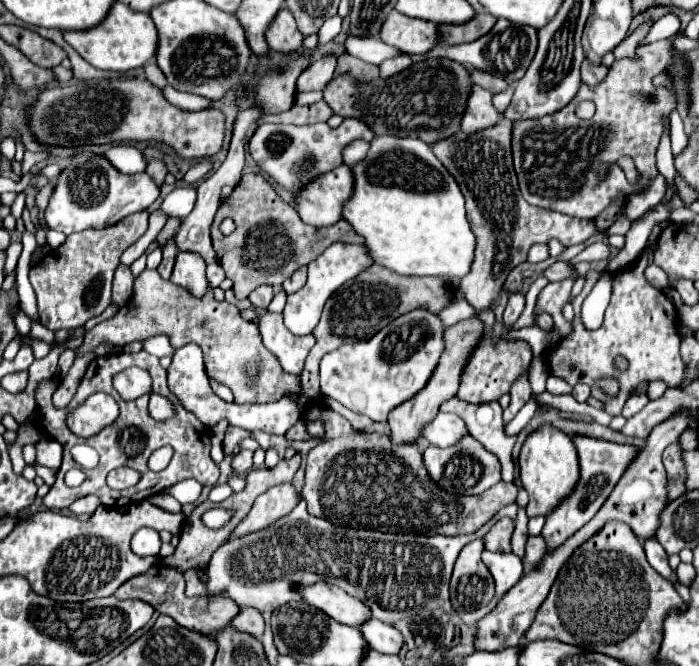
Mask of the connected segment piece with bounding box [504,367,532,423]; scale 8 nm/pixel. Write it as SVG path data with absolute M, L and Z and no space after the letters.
M530 367L512 383L512 389L510 389L510 405L504 409L504 421L506 423L514 419L514 415L522 409L522 405L532 395L532 387L530 387L530 381L528 381L528 371L530 371Z

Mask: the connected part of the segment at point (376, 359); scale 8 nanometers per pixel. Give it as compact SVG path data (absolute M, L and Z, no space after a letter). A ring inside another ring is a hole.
M424 309L410 311L402 317L398 317L396 321L392 321L386 329L376 333L372 339L358 341L352 345L342 345L340 349L324 355L320 361L321 392L326 397L338 399L344 407L348 407L356 413L362 413L374 421L386 421L390 409L394 409L396 405L414 397L430 379L434 367L438 365L440 353L444 349L442 333L444 333L442 321L434 313L428 313Z

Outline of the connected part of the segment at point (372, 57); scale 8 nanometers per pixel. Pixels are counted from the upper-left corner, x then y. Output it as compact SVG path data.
M368 37L368 39L346 39L346 51L354 57L360 57L366 63L380 65L384 60L398 56L401 52L395 47L386 45L380 39Z

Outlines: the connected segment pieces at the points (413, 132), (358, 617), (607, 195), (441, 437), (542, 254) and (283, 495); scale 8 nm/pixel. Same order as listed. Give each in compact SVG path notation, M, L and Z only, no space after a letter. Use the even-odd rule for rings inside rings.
M426 59L390 79L378 77L364 85L358 85L350 75L334 77L324 89L324 101L336 115L356 117L368 123L376 135L390 133L398 137L418 137L432 145L460 129L460 117L466 109L470 85L470 73L464 65L450 59Z
M320 581L314 585L306 585L304 589L300 589L300 593L302 593L302 601L324 611L326 615L330 615L332 619L344 625L358 627L368 619L370 613L368 607L336 585L328 585Z
M672 39L656 41L638 49L640 59L614 61L606 79L600 85L580 85L574 101L564 109L538 119L524 119L512 123L512 159L524 199L536 207L558 211L564 215L594 219L604 211L620 191L626 195L644 191L646 179L652 179L656 171L654 153L662 135L662 115L670 115L676 107L676 93L662 95L652 87L652 77L666 71L670 65ZM592 99L596 103L596 115L590 121L582 121L574 115L576 103ZM620 157L632 157L640 183L628 183L624 171L616 165ZM602 161L612 163L610 175L604 183L594 185L596 165Z
M438 413L422 431L420 437L426 439L430 445L436 447L448 447L460 441L462 435L466 435L466 427L454 413Z
M532 245L528 251L528 261L530 263L540 263L548 259L548 247L546 245Z
M276 485L276 487L268 489L266 493L262 493L254 501L250 513L234 529L230 539L236 539L236 537L240 537L244 533L252 533L256 529L272 525L276 519L280 519L286 513L290 513L298 505L300 499L302 499L302 495L294 485Z

